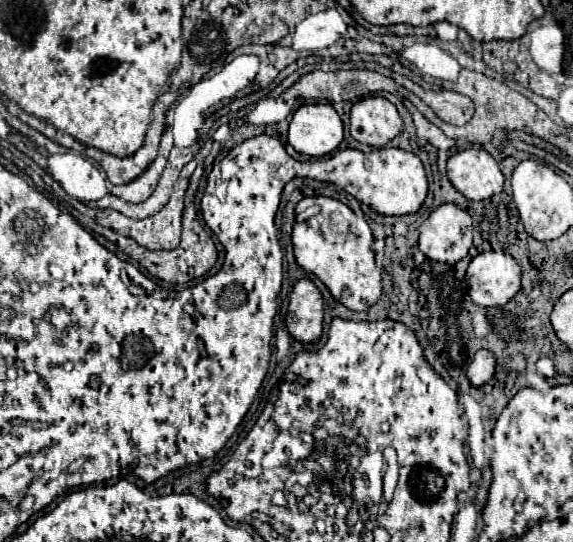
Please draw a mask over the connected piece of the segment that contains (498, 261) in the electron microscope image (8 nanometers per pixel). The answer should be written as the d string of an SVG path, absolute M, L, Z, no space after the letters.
M479 253L465 275L469 297L481 307L505 305L521 289L521 267L505 253Z

